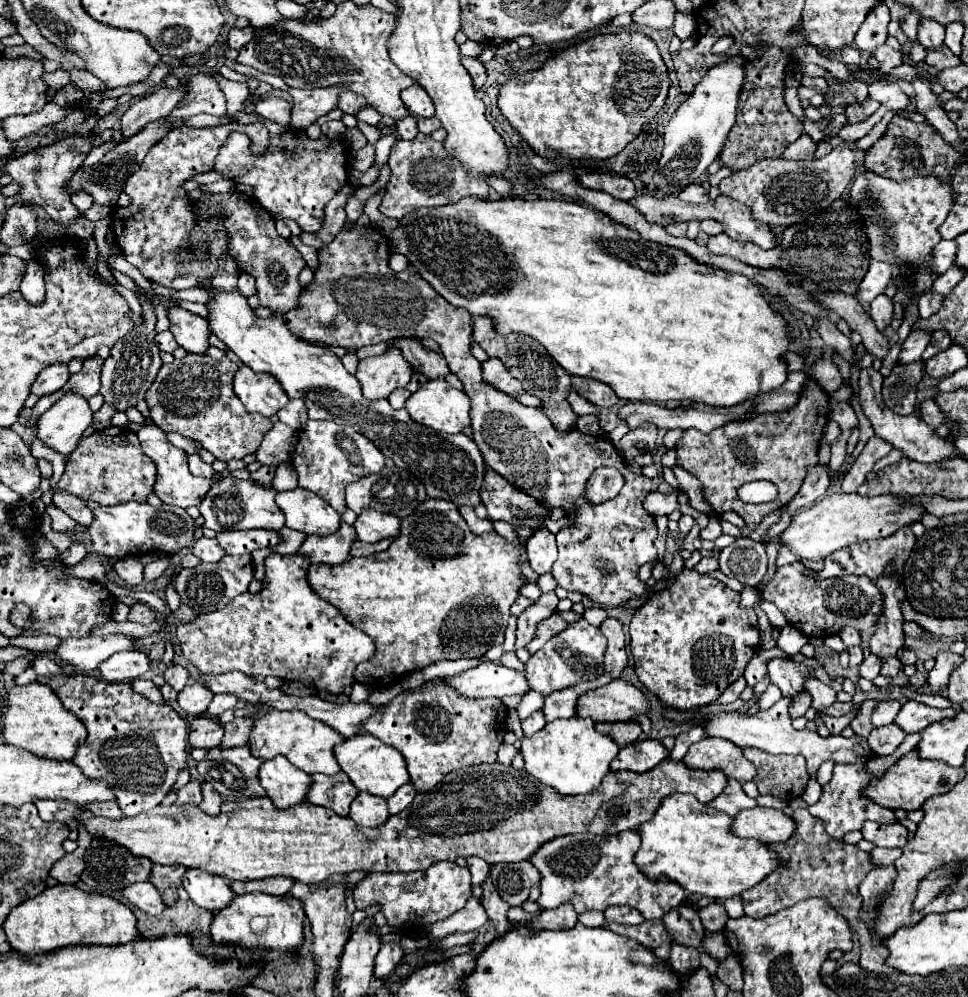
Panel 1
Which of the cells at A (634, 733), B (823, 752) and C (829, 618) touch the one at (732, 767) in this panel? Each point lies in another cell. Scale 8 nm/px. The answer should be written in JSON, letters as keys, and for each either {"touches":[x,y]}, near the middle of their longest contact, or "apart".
{"A":"apart","B":{"touches":[725,740]},"C":"apart"}

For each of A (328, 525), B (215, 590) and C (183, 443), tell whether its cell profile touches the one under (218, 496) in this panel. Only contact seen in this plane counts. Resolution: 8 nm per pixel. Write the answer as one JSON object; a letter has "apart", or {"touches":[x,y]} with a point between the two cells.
{"A":{"touches":[279,507]},"B":"apart","C":"apart"}

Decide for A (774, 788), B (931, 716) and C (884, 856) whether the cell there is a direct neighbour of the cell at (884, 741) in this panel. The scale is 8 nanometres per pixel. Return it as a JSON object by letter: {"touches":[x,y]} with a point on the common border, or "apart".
{"A":"apart","B":{"touches":[900,728]},"C":"apart"}

